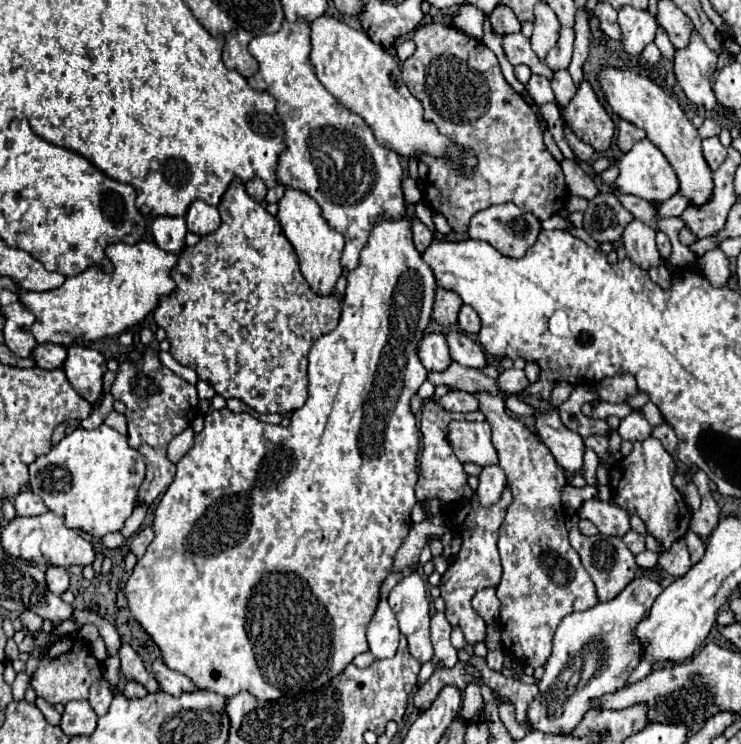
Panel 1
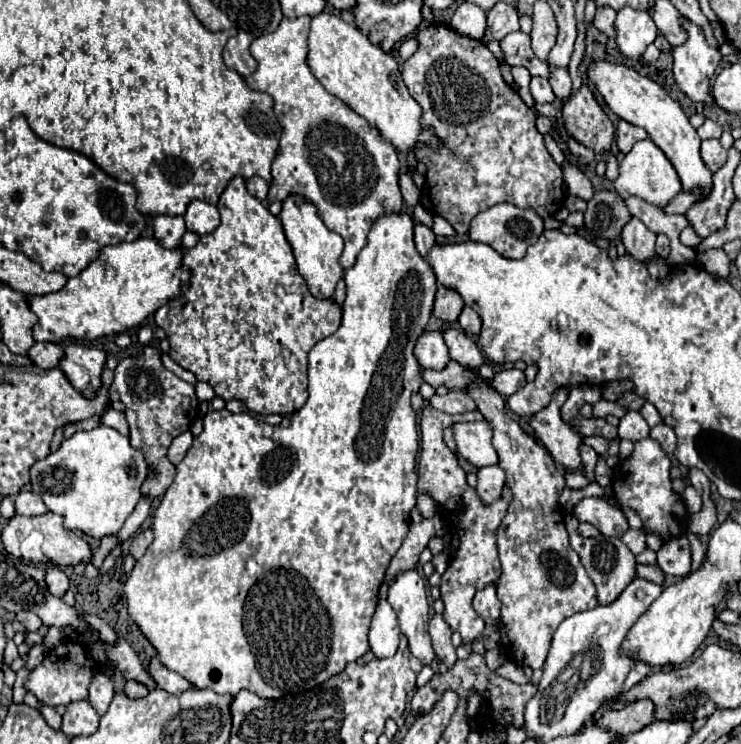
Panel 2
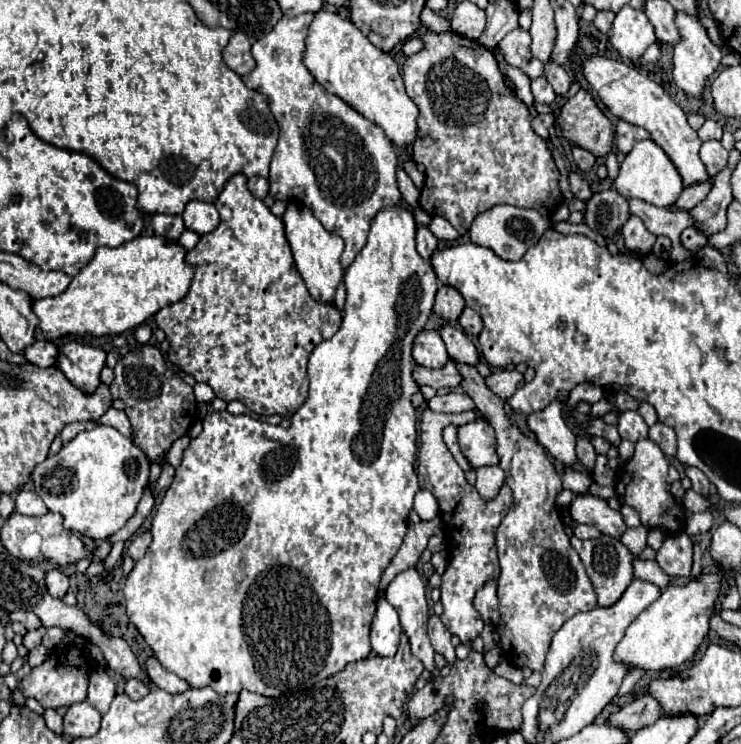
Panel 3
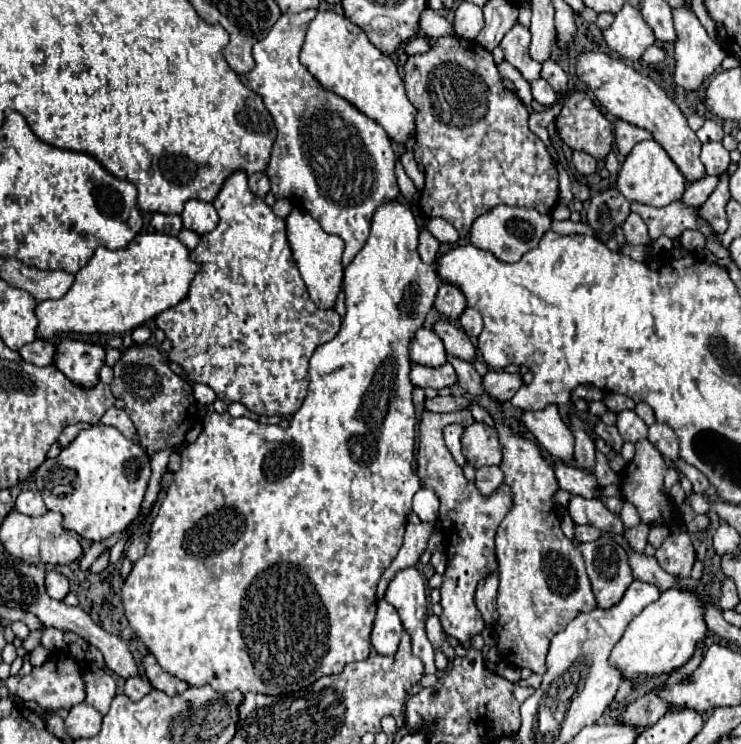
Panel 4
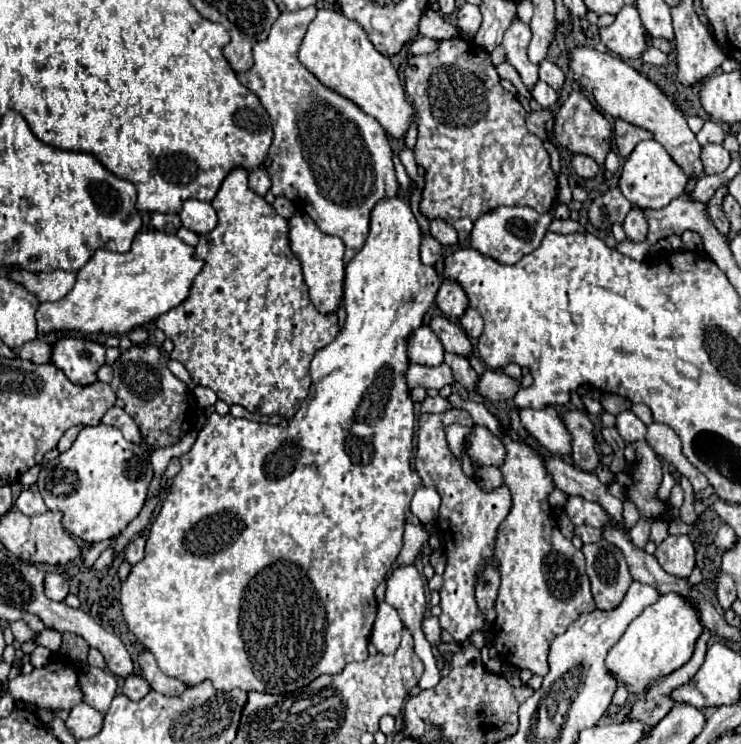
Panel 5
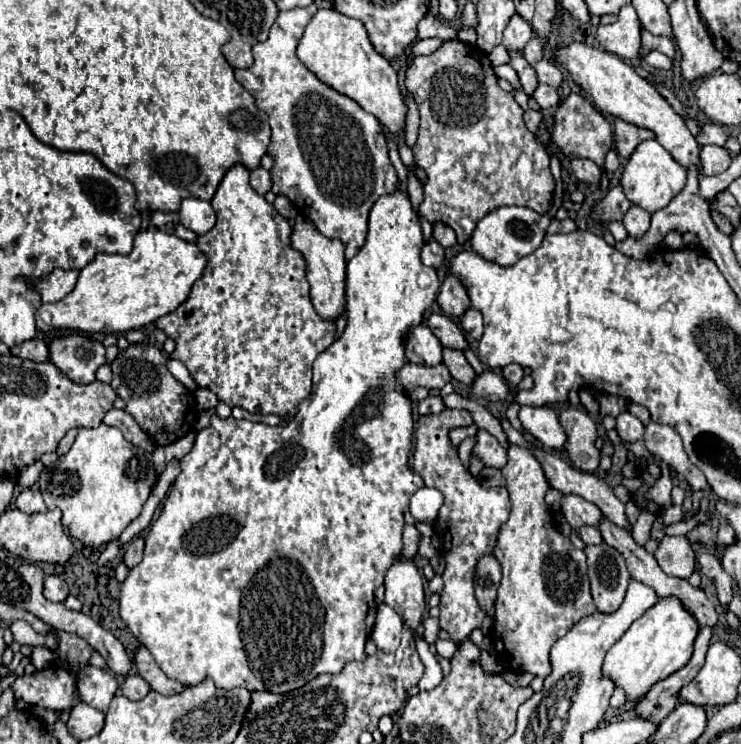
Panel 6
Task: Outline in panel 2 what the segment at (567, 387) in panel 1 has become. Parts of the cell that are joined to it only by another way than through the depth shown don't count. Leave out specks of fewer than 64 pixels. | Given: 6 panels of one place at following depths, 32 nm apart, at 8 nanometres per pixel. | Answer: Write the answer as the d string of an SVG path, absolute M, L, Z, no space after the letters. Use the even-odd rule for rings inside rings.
M558 388L552 402L532 416L532 428L538 440L548 448L552 458L566 470L578 470L582 466L580 444L582 436L568 428L560 418L560 406L566 402L570 388Z

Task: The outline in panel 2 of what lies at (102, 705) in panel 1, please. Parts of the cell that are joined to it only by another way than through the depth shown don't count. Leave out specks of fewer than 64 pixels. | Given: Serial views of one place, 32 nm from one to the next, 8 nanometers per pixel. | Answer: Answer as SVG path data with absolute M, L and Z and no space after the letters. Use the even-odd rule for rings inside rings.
M98 672L90 684L90 696L88 702L92 704L92 708L102 716L106 714L110 702L114 698L114 684L108 676L104 676L104 672Z

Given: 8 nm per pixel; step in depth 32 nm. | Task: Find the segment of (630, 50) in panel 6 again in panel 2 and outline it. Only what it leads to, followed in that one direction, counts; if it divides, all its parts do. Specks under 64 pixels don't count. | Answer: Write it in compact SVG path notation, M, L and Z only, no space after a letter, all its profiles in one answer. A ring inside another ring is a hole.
M624 6L616 18L616 44L628 58L640 58L644 48L656 38L656 24L648 12Z

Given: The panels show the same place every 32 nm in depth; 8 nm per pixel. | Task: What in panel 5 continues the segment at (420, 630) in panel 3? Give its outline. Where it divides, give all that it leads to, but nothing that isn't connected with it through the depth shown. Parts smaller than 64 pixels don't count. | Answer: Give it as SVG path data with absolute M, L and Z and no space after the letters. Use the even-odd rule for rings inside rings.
M402 566L402 568L396 568L392 572L392 576L388 578L386 602L390 606L394 606L396 612L400 614L404 626L410 630L410 634L414 638L414 652L424 662L424 676L420 680L420 688L434 688L440 680L440 672L438 672L438 666L436 666L436 658L432 654L432 646L422 632L422 620L424 620L424 614L426 614L426 596L424 596L424 580L414 566Z

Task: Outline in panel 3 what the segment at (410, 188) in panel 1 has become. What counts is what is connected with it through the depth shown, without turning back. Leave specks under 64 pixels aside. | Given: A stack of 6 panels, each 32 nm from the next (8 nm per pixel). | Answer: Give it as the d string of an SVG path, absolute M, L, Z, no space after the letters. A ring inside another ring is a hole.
M401 165L398 166L397 172L397 184L402 198L411 208L417 208L419 206L419 198L421 191L414 186L411 178L408 177Z

